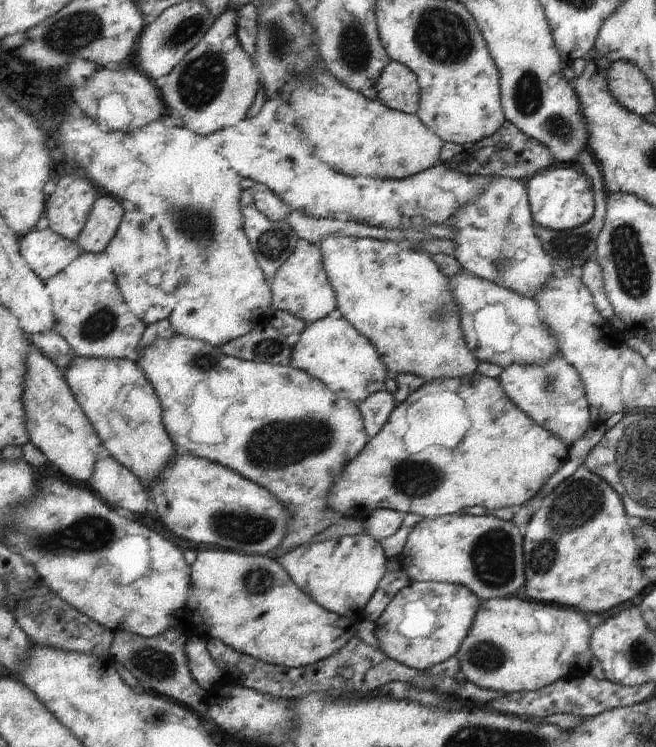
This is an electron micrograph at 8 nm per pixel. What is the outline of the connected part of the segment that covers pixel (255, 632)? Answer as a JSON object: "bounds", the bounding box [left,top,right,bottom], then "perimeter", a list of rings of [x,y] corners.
{"bounds":[187,549,358,667],"perimeter":[[[227,549],[202,550],[196,556],[191,572],[194,586],[187,608],[193,615],[196,628],[201,630],[206,639],[220,640],[237,652],[256,658],[258,661],[282,667],[311,666],[329,658],[351,639],[357,637],[358,623],[318,606],[294,585],[290,576],[274,558]]]}

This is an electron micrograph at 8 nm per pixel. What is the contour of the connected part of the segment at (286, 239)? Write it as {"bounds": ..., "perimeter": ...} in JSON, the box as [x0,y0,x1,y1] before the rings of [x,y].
{"bounds":[240,191,299,282],"perimeter":[[[244,191],[240,200],[243,230],[264,277],[268,282],[278,268],[291,256],[299,237],[285,221],[270,221],[254,205],[250,192]]]}

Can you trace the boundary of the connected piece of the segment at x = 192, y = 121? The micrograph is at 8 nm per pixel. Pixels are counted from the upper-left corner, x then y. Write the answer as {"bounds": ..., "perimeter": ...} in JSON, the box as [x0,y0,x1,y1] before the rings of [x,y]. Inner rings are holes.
{"bounds":[160,9,259,136],"perimeter":[[[230,9],[215,18],[210,31],[194,46],[186,57],[168,74],[166,84],[160,88],[161,100],[166,106],[168,114],[177,116],[182,120],[183,128],[200,134],[200,136],[209,136],[214,134],[220,128],[226,126],[237,126],[246,118],[246,113],[254,103],[257,91],[259,90],[259,73],[252,57],[238,45],[235,35],[237,26],[237,10]]]}

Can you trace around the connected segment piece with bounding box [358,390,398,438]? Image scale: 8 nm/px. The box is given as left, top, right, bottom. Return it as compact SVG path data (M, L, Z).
M385 390L372 394L365 402L358 403L365 432L369 438L376 437L380 433L397 405L395 396Z

